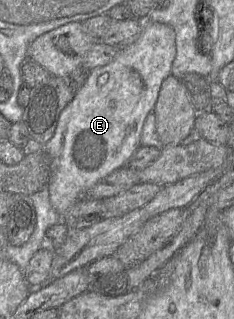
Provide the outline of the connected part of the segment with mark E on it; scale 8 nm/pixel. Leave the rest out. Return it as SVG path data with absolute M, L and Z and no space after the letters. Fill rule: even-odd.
M144 21L138 39L127 47L119 49L107 65L87 72L87 80L75 92L73 100L61 112L53 137L44 145L50 157L50 178L47 185L52 207L61 216L84 197L96 183L122 168L141 147L141 134L145 120L153 112L161 84L171 74L176 56L174 29L163 23Z

